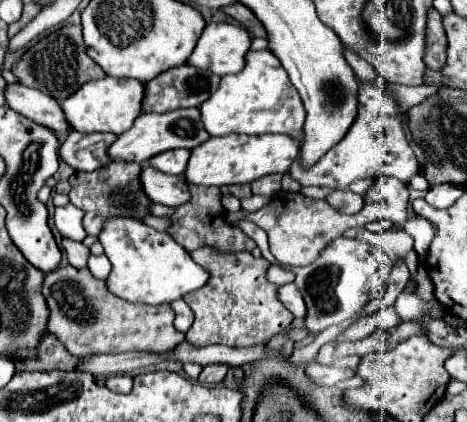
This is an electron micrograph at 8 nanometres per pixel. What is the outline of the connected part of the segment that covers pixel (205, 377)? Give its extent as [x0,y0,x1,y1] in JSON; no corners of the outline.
[198,365,228,385]

